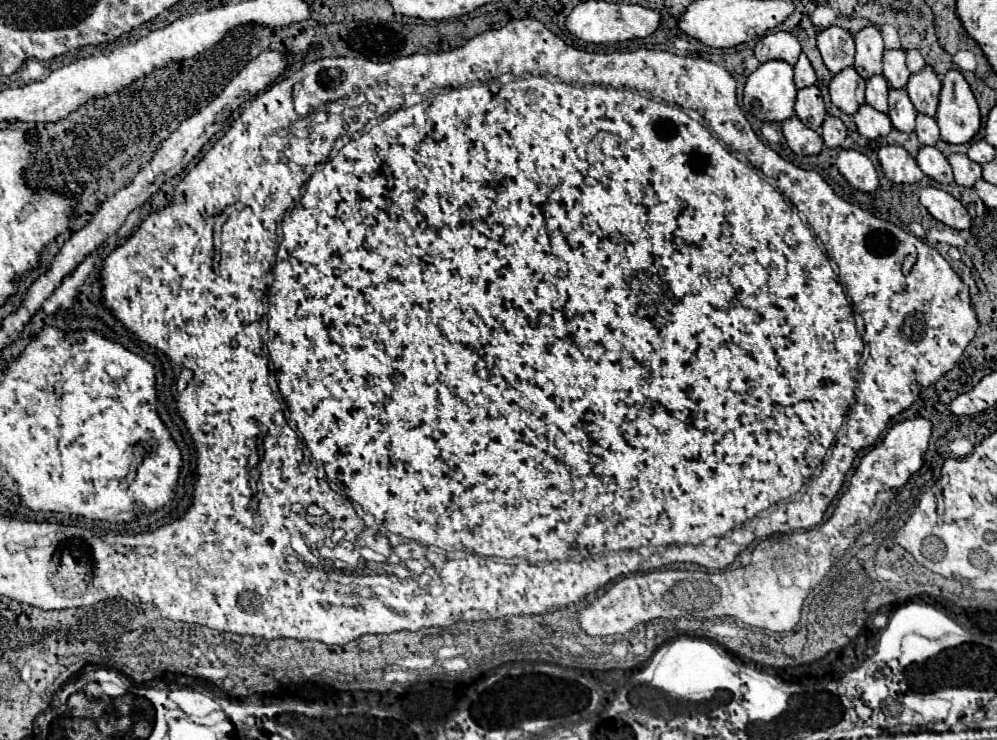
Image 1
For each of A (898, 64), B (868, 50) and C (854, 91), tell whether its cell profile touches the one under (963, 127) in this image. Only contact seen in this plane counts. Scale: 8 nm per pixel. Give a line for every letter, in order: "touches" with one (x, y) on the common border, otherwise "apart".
A: apart
B: apart
C: apart

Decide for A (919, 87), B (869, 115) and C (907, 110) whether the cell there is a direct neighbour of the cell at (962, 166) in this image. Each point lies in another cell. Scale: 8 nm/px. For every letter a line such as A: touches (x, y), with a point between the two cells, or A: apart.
A: apart
B: apart
C: apart

